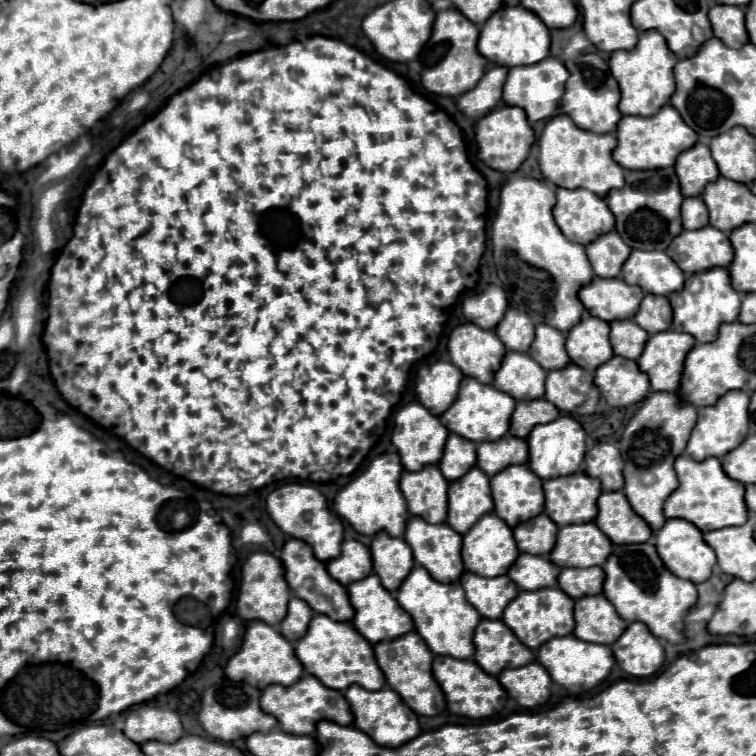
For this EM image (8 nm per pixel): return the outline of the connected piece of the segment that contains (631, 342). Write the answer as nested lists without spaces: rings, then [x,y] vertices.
[[[634,319],[614,321],[610,323],[610,343],[614,349],[614,355],[626,357],[626,359],[638,359],[642,355],[642,347],[646,345],[648,333],[634,323]]]

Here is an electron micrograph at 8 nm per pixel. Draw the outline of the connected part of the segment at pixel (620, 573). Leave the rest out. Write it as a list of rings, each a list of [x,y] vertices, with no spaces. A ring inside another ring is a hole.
[[[652,543],[640,545],[614,545],[610,559],[604,563],[606,581],[604,581],[604,595],[616,607],[618,615],[628,621],[642,621],[650,627],[650,631],[666,639],[670,643],[684,643],[684,617],[694,607],[698,599],[696,585],[692,581],[680,579],[666,569],[662,559],[656,553]]]

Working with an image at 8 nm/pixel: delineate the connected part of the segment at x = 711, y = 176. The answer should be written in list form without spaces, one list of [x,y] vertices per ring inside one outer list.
[[[696,143],[694,147],[682,151],[682,155],[678,155],[674,169],[680,179],[680,189],[684,197],[702,195],[704,187],[720,175],[718,165],[710,155],[710,149],[702,143]]]

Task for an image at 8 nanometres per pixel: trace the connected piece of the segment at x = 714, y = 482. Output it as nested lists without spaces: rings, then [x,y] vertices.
[[[680,455],[674,463],[674,469],[680,479],[680,487],[666,499],[664,503],[664,515],[668,519],[678,517],[694,523],[702,533],[722,529],[722,527],[732,527],[732,525],[742,525],[748,519],[748,507],[744,501],[744,485],[730,479],[722,465],[720,459],[710,457],[704,461],[694,461],[688,455]]]

